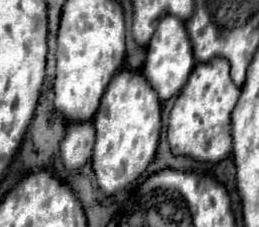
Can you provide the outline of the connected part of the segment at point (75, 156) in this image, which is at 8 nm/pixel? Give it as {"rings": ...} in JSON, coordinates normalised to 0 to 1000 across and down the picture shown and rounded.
{"rings":[[[263,537],[255,590],[232,626],[232,696],[263,749],[324,731],[355,687],[363,555],[355,537]]]}

